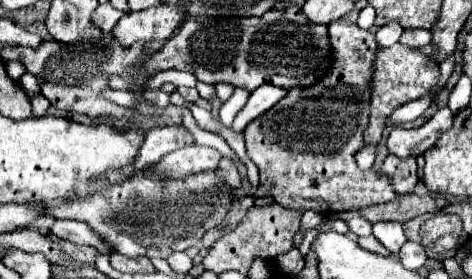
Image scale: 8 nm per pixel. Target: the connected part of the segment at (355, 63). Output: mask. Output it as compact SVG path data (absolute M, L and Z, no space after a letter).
M336 20L328 26L328 36L330 48L334 52L334 64L330 66L330 72L310 88L292 88L274 108L270 108L270 112L258 116L258 120L254 120L254 124L250 124L250 128L244 132L246 152L248 158L258 166L260 182L272 182L270 196L284 208L298 208L298 212L314 210L324 216L356 210L362 206L384 204L396 196L390 188L390 180L382 178L382 174L376 174L374 170L362 172L354 160L356 152L364 146L362 134L370 116L370 84L374 74L374 52L378 52L374 34L370 30L358 28L354 22Z

